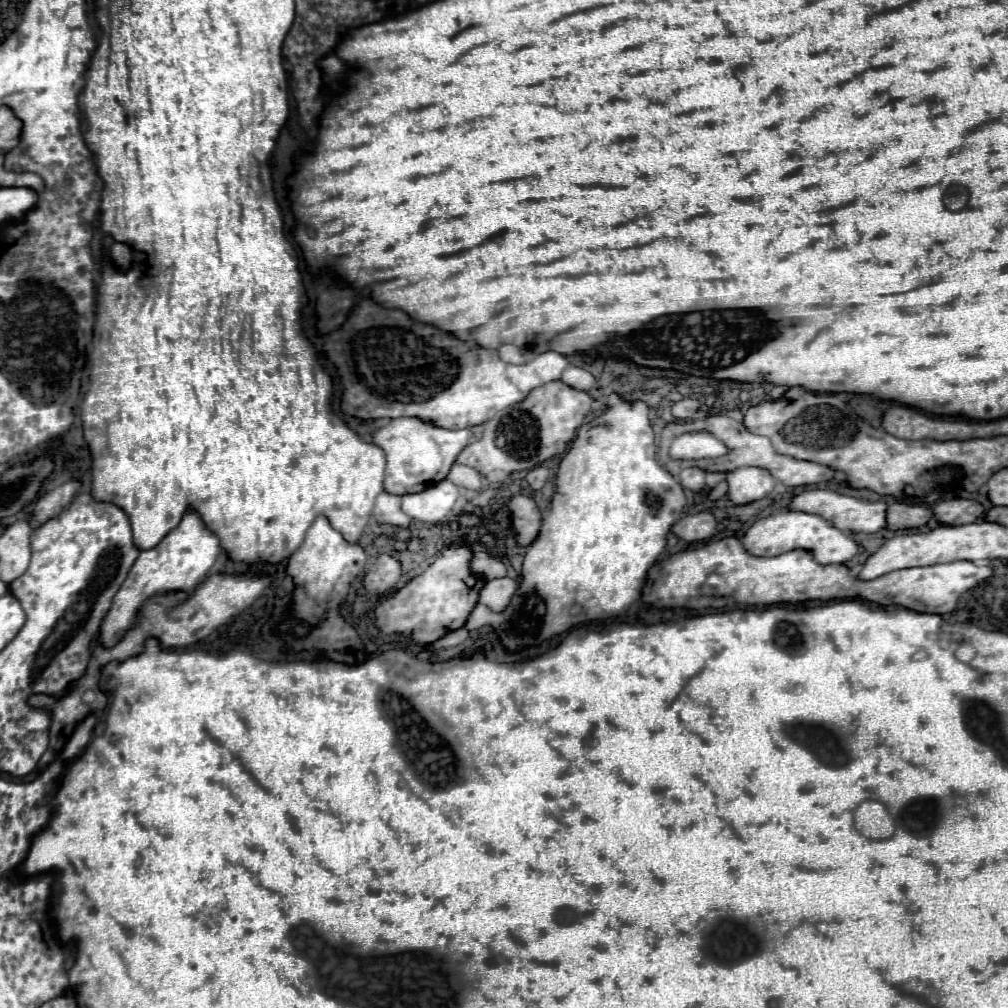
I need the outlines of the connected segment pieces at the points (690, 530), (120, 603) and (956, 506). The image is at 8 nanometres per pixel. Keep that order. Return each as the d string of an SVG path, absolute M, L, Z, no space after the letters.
M703 511L703 513L695 513L695 515L687 515L683 517L675 527L673 533L689 543L693 541L705 541L709 539L713 533L717 531L717 519L713 513Z
M187 509L181 523L173 531L169 531L161 539L159 545L139 553L135 565L131 567L131 573L127 575L127 581L121 585L119 593L113 597L113 605L103 619L101 643L105 647L115 645L115 641L119 641L119 637L123 637L123 633L131 629L131 625L135 623L137 609L141 607L145 599L167 593L167 591L179 591L179 589L193 591L207 577L219 553L221 553L219 537L203 523L203 519L199 517L195 509Z
M945 499L933 507L935 517L943 525L965 525L975 523L985 515L985 507L975 499Z

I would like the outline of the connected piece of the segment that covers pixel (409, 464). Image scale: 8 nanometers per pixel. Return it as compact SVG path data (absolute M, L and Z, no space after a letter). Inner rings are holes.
M399 417L389 425L377 429L373 441L387 455L385 491L393 495L417 493L443 481L461 449L465 449L465 445L469 443L471 435L471 429L439 429L437 425L431 425L429 421L417 417Z

